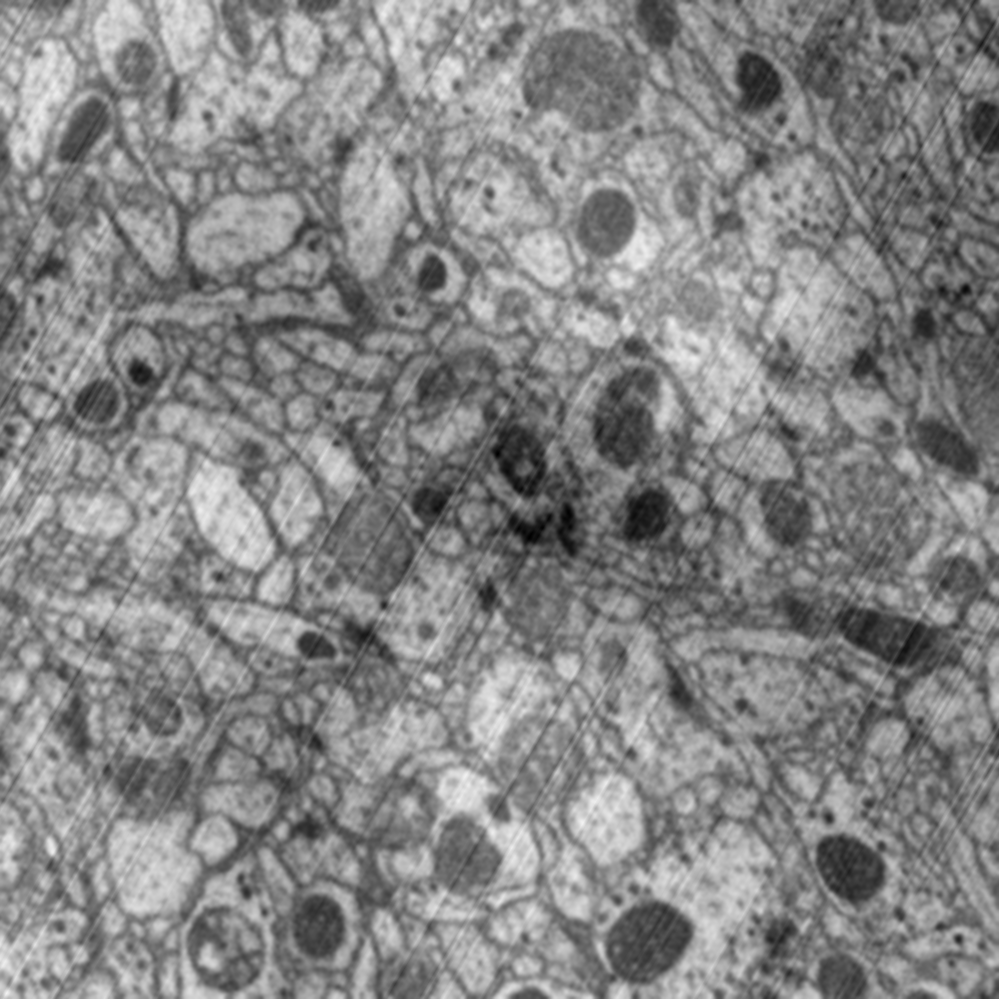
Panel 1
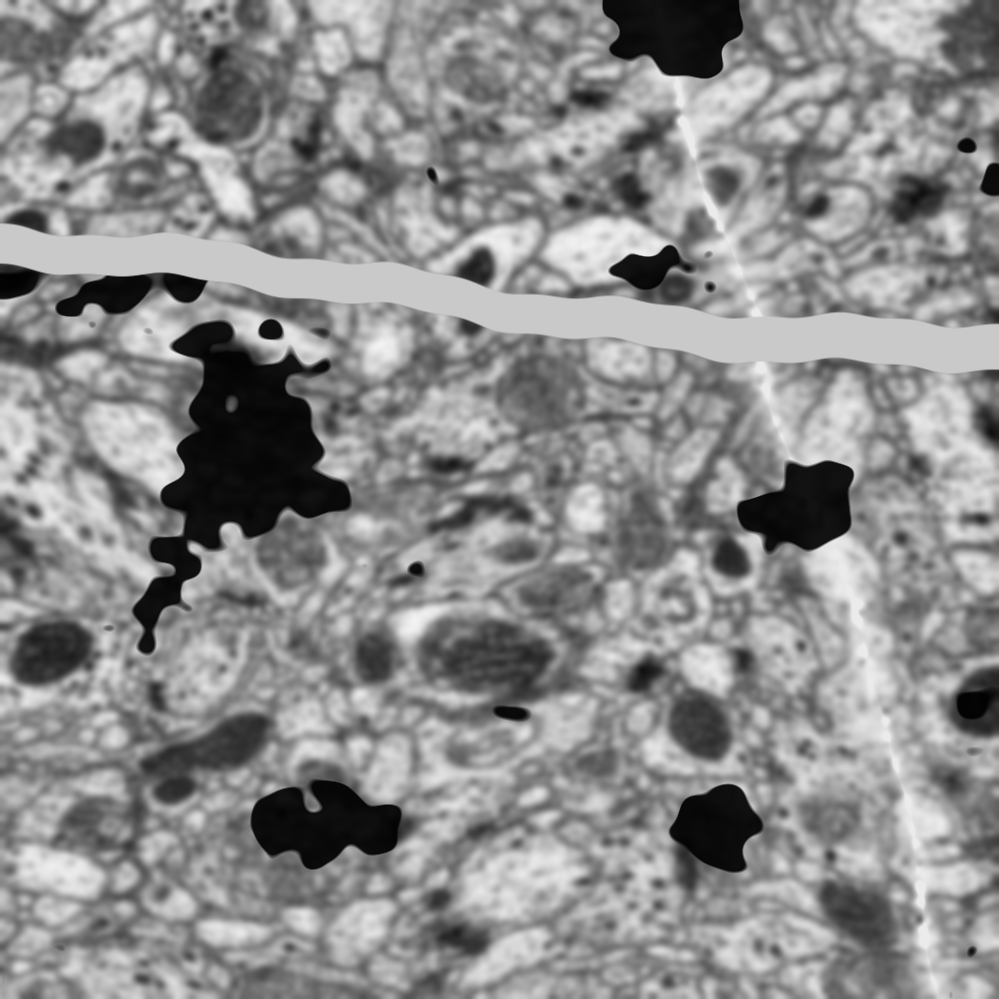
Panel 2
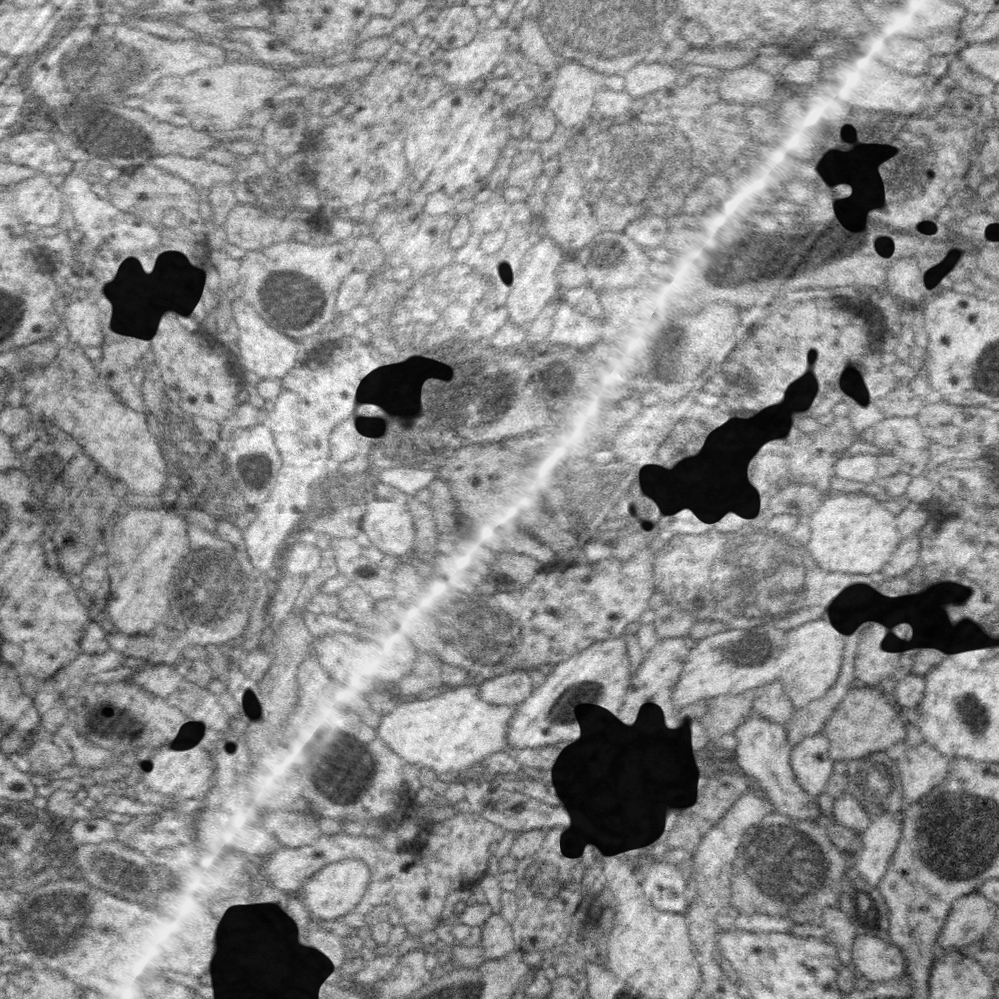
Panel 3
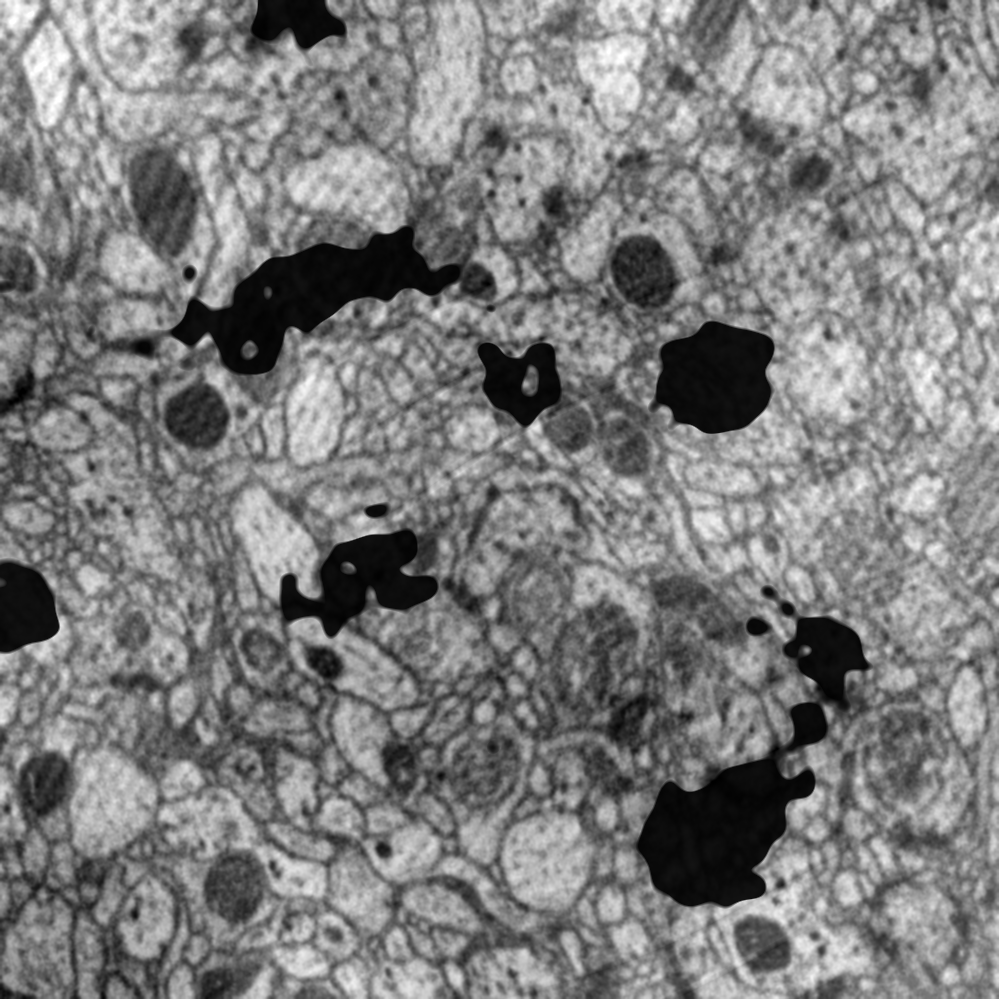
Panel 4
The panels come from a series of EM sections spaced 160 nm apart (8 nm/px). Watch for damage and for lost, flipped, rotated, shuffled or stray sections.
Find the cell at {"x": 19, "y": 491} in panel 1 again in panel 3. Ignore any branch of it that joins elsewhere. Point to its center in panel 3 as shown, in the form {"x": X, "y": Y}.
{"x": 329, "y": 948}

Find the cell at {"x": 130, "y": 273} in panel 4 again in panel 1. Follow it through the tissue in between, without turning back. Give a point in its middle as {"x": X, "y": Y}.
{"x": 138, "y": 354}

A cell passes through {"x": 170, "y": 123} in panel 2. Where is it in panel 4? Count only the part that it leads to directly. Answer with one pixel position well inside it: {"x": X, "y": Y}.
{"x": 336, "y": 818}

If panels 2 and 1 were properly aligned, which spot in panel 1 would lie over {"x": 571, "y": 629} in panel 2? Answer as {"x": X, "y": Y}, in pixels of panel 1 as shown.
{"x": 579, "y": 377}

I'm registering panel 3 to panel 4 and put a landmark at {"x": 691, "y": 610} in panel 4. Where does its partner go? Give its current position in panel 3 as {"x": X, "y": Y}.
{"x": 687, "y": 349}

